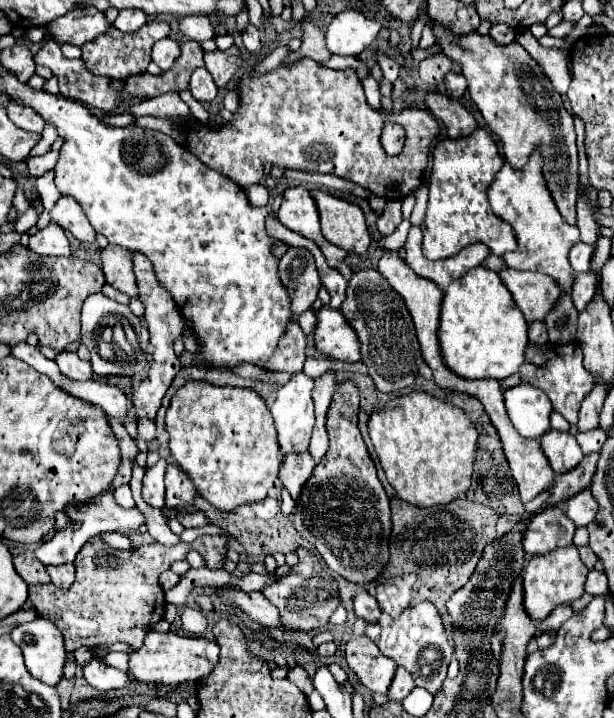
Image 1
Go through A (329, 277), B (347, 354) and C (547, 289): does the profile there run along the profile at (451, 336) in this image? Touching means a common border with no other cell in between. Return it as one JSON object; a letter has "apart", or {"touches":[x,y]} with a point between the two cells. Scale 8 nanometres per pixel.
{"A":"apart","B":"apart","C":{"touches":[511,297]}}

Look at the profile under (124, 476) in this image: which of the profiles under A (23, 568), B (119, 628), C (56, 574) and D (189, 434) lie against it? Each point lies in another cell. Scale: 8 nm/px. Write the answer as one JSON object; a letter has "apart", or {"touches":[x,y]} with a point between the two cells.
{"A":{"touches":[39,559]},"B":{"touches":[84,544]},"C":{"touches":[59,564]},"D":"apart"}

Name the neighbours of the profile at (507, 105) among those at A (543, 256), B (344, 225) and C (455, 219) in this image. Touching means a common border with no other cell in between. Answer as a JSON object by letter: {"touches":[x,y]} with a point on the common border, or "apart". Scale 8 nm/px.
{"A":{"touches":[544,181]},"B":"apart","C":{"touches":[498,144]}}

